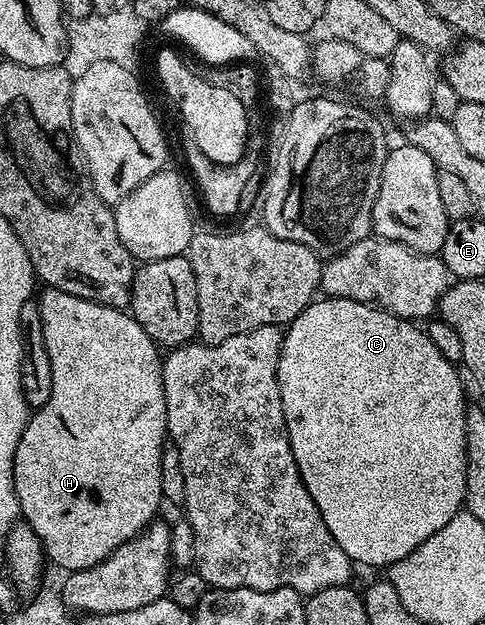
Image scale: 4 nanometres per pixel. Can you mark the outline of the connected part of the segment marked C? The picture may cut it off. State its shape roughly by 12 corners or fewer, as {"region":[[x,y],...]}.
{"region":[[417,323],[282,338],[300,478],[355,565],[466,499],[466,392]]}

